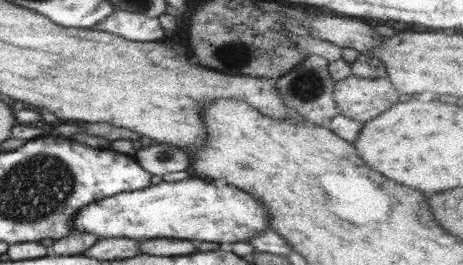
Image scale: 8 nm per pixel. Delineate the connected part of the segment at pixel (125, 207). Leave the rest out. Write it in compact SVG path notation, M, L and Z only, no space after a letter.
M191 175L182 181L163 180L143 190L123 192L99 198L83 206L75 218L73 228L93 233L101 238L174 238L194 242L247 242L261 230L269 228L265 205L253 195L231 185L214 184Z

